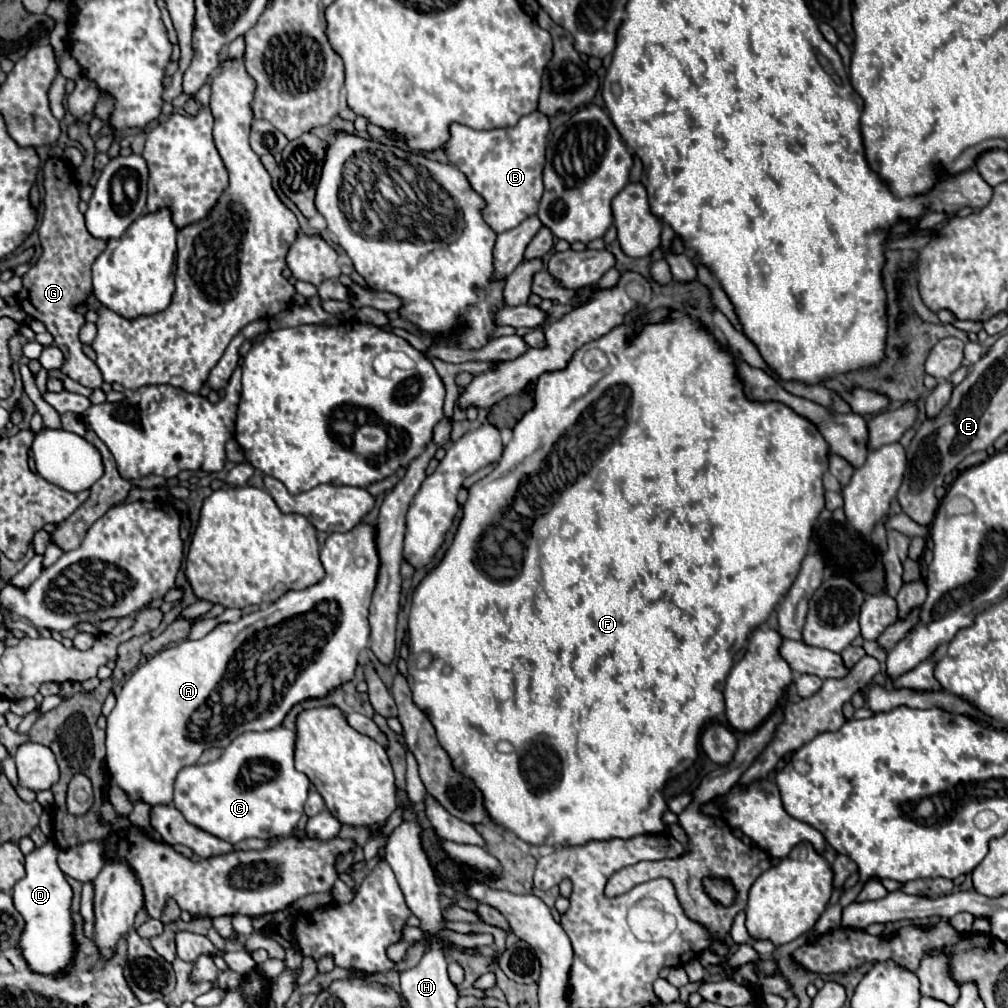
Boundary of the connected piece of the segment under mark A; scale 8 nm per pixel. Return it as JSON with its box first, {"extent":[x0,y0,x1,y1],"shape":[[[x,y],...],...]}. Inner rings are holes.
{"extent":[105,522,381,806],"shape":[[[359,522],[349,532],[335,532],[335,534],[331,534],[327,538],[325,546],[321,548],[321,562],[323,562],[323,566],[327,570],[323,582],[319,582],[315,586],[309,586],[305,590],[291,590],[291,592],[283,594],[279,600],[275,600],[273,604],[269,604],[267,608],[261,608],[261,610],[257,610],[253,614],[241,616],[241,620],[237,620],[237,622],[221,622],[201,640],[183,640],[181,644],[177,644],[173,648],[165,648],[165,650],[157,652],[145,664],[141,664],[133,672],[133,676],[123,684],[121,692],[117,694],[117,704],[115,704],[113,712],[107,718],[107,756],[105,756],[105,760],[107,760],[107,768],[111,772],[111,782],[117,784],[119,788],[123,788],[133,802],[137,798],[143,798],[151,806],[155,806],[155,804],[169,804],[173,800],[173,786],[175,786],[175,778],[177,778],[179,770],[185,768],[185,766],[197,764],[197,760],[199,760],[203,750],[213,748],[213,746],[215,748],[227,748],[243,732],[277,728],[277,726],[283,724],[285,716],[291,712],[291,708],[295,704],[299,704],[303,700],[309,700],[309,698],[325,698],[337,686],[347,684],[347,682],[351,682],[355,678],[355,668],[359,664],[359,654],[361,654],[361,650],[367,648],[369,634],[371,634],[369,622],[367,622],[367,618],[369,618],[369,602],[371,602],[377,578],[379,578],[379,566],[381,566],[379,550],[377,550],[377,526],[375,524]],[[251,634],[253,634],[251,644],[257,644],[257,646],[249,654],[249,636]]]}

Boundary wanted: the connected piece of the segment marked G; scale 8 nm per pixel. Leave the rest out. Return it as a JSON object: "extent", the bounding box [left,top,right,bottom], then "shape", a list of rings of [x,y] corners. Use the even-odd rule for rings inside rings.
{"extent":[17,158,107,388],"shape":[[[51,158],[45,164],[45,198],[39,238],[43,254],[37,264],[23,276],[23,288],[17,294],[21,308],[35,320],[41,320],[53,334],[55,344],[65,354],[63,374],[83,386],[99,388],[103,384],[101,370],[93,360],[83,354],[79,330],[85,326],[85,316],[75,312],[75,306],[91,296],[91,266],[107,246],[103,240],[95,240],[87,228],[83,214],[79,212],[79,190],[71,174],[71,166],[65,160]]]}

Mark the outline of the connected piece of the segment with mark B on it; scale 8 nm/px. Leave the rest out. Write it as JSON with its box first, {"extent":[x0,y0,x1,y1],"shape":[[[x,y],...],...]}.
{"extent":[443,112,549,234],"shape":[[[531,112],[523,116],[515,126],[511,128],[493,128],[493,130],[473,130],[463,124],[449,124],[449,140],[443,144],[443,152],[447,154],[447,160],[455,164],[469,180],[471,188],[485,200],[485,206],[481,208],[483,220],[499,234],[505,230],[511,230],[519,226],[523,220],[535,216],[537,204],[543,194],[543,156],[545,156],[545,142],[549,134],[549,120],[541,112]]]}

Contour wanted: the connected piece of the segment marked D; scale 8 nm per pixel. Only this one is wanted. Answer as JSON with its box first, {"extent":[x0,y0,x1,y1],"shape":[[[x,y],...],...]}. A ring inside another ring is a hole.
{"extent":[13,842,75,974],"shape":[[[47,842],[41,848],[35,848],[25,858],[25,870],[27,876],[19,880],[13,888],[13,902],[15,908],[25,918],[25,932],[19,940],[19,946],[23,948],[25,960],[31,964],[31,970],[43,972],[43,974],[59,974],[67,972],[75,946],[73,946],[73,922],[71,922],[71,886],[65,880],[65,874],[57,866],[57,854],[59,848],[55,842]]]}

